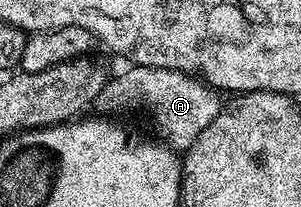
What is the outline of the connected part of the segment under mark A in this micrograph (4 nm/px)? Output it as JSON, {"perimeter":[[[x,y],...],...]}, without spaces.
{"perimeter":[[[132,65],[125,73],[113,76],[102,87],[96,105],[104,109],[128,109],[131,105],[145,105],[156,116],[156,125],[160,128],[163,140],[169,149],[187,151],[214,123],[222,108],[221,94],[207,81],[181,69],[155,69],[145,65]]]}

